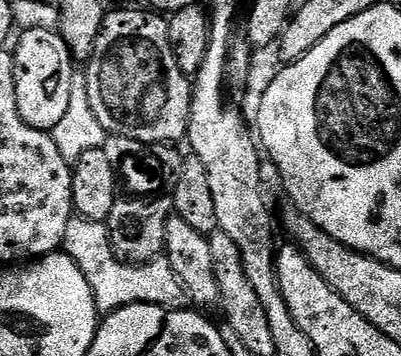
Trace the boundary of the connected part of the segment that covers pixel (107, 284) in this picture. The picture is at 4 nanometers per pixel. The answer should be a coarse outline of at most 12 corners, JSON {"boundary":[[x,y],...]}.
{"boundary":[[100,220],[67,222],[63,250],[83,270],[97,311],[177,306],[169,261],[118,260]]}

